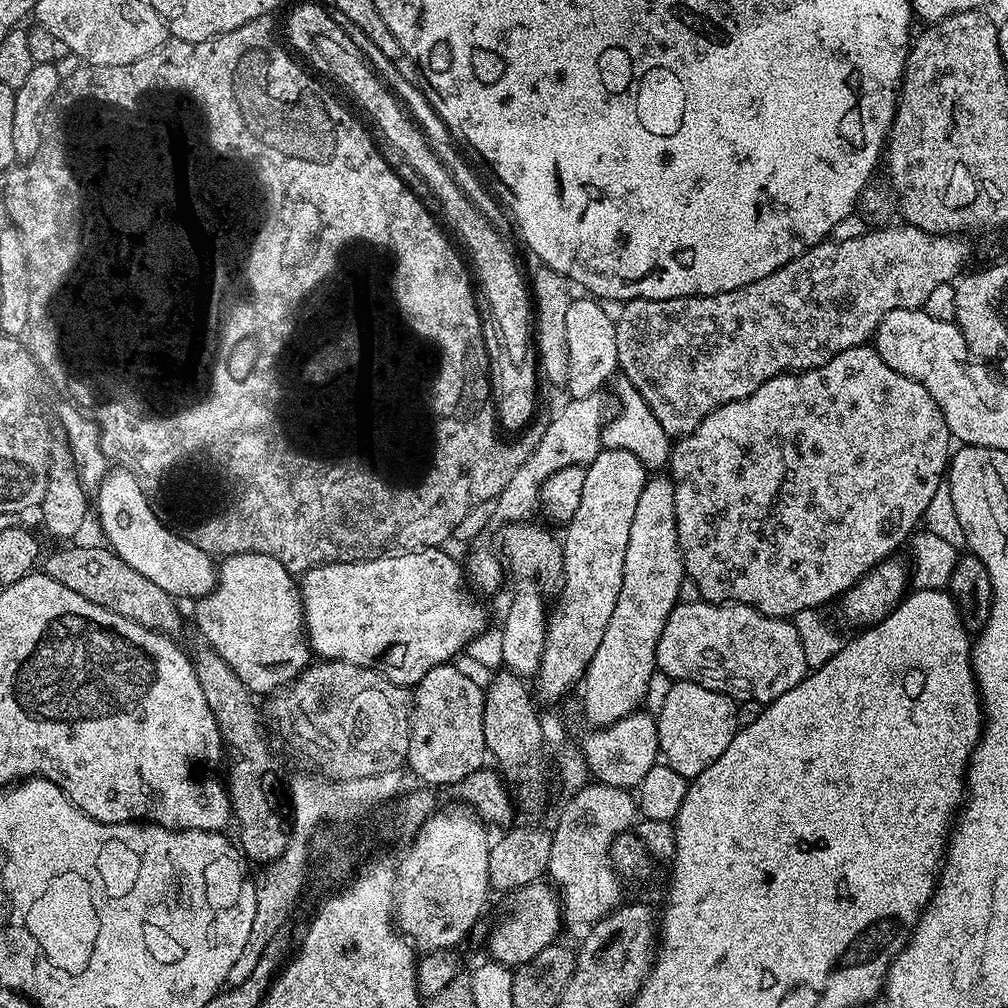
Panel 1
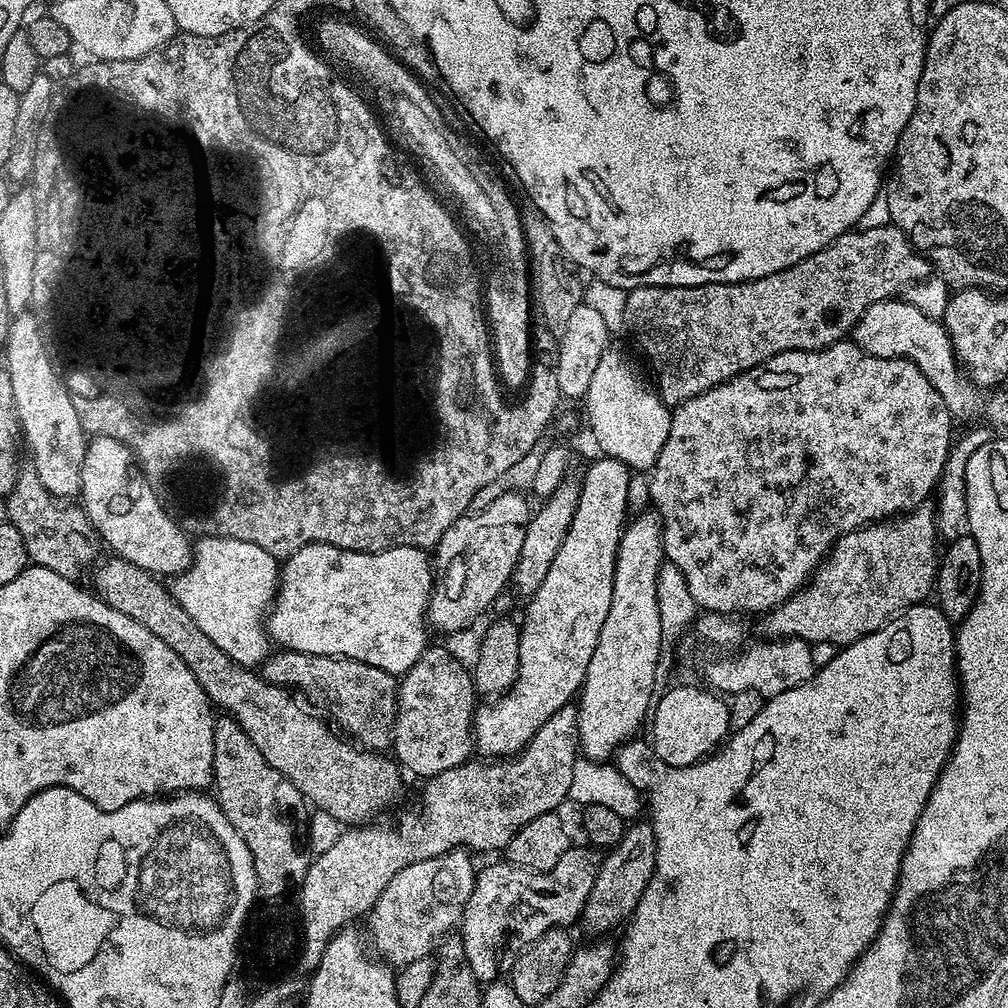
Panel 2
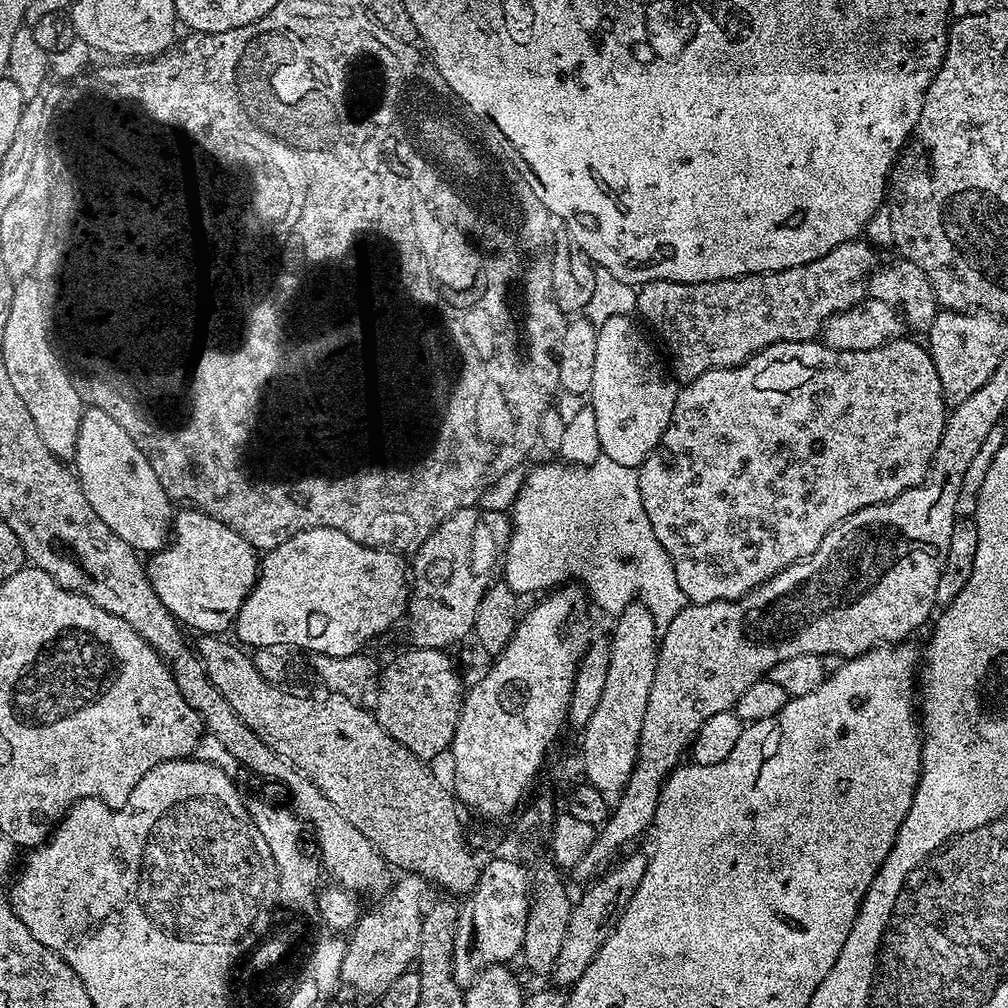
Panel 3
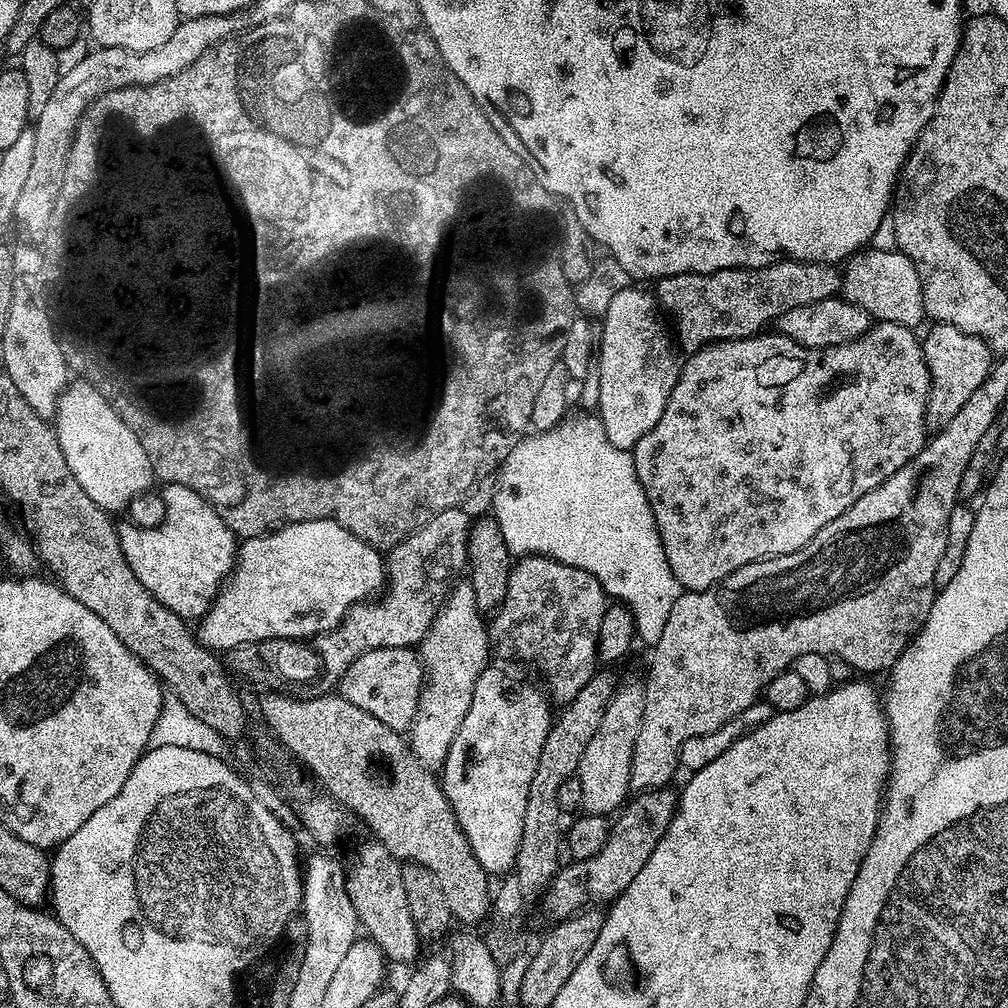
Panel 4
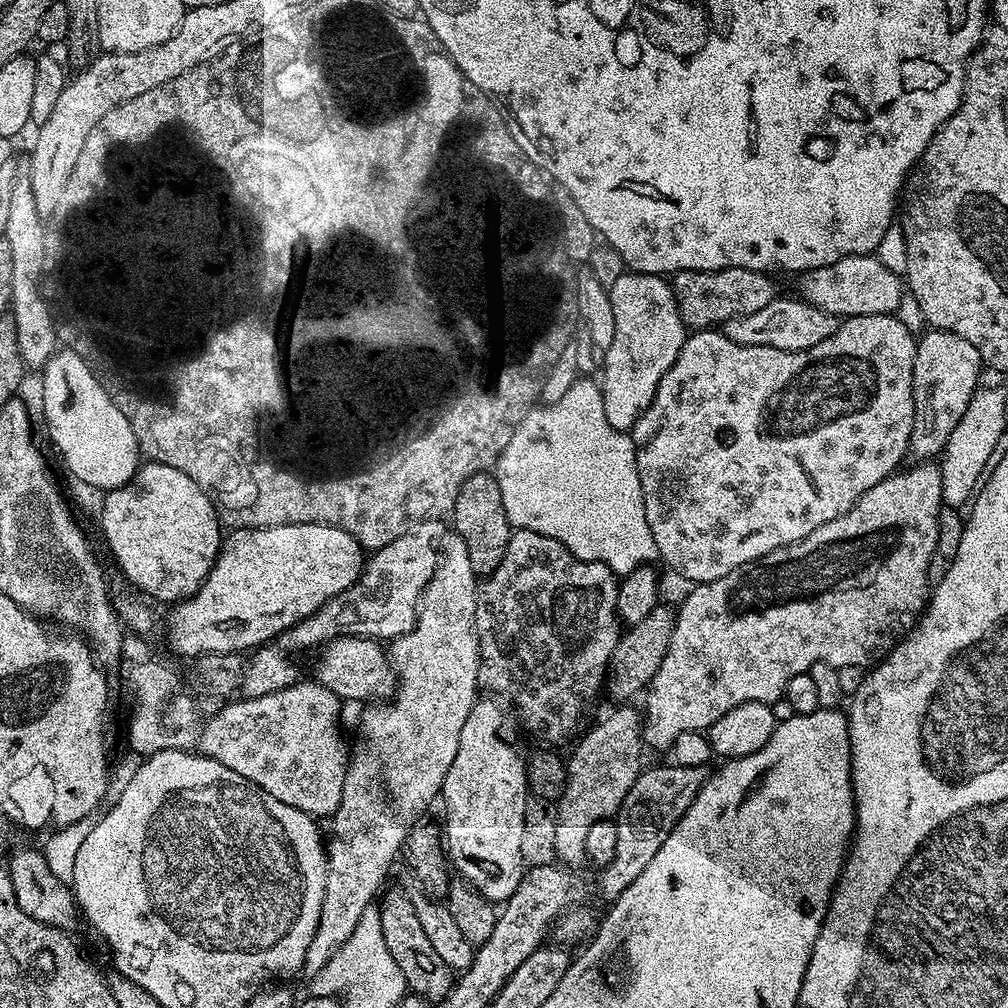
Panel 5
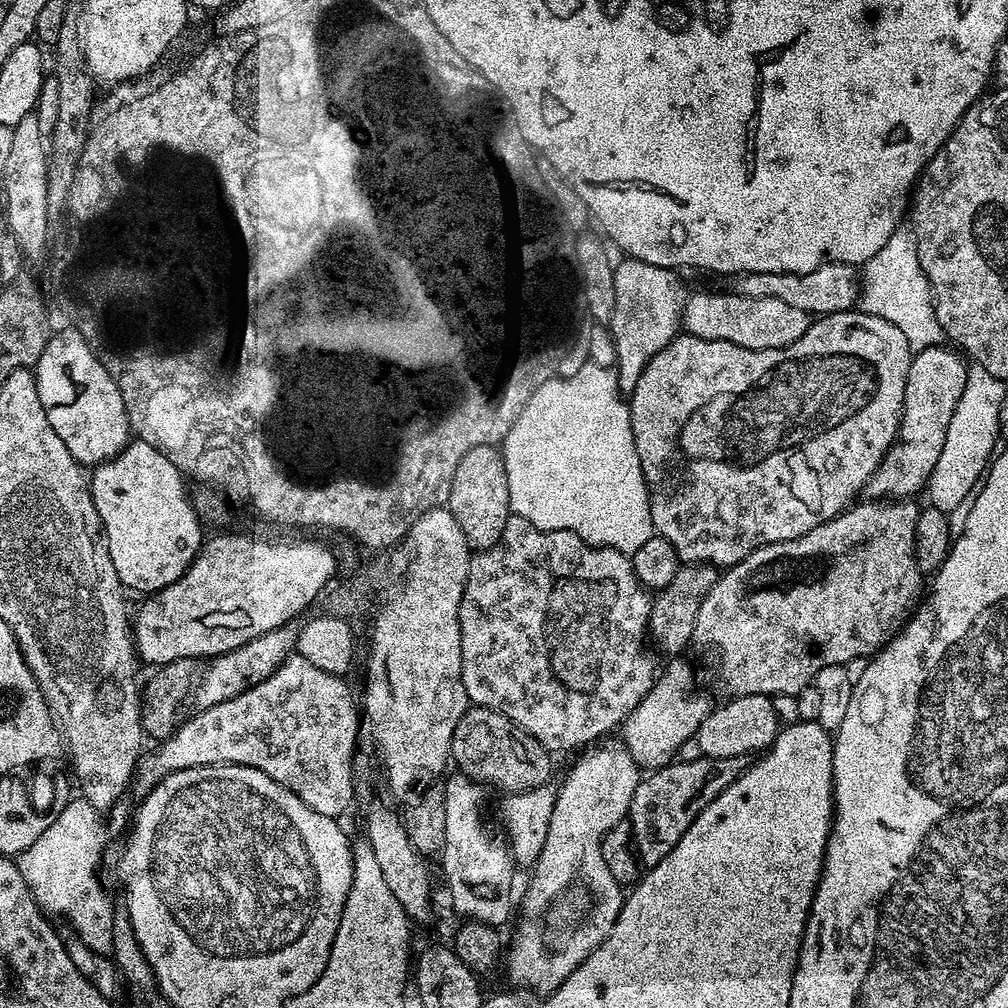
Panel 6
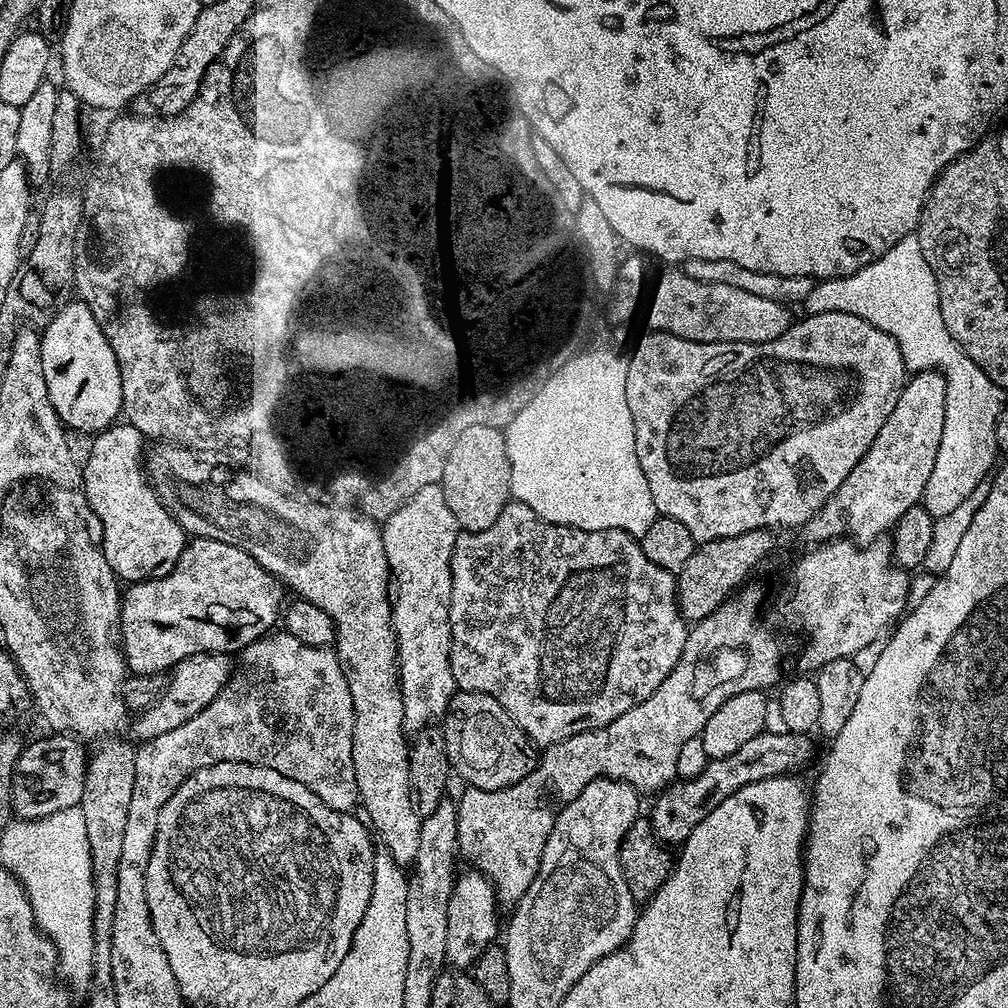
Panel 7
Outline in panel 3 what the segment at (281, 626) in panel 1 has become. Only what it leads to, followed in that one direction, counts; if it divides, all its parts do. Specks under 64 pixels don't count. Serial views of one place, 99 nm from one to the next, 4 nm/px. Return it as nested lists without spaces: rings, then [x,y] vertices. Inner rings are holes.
[[[184,506],[175,513],[174,535],[160,551],[147,557],[146,571],[162,606],[185,629],[197,628],[195,631],[200,634],[224,634],[235,625],[242,602],[256,585],[258,552],[242,534],[230,530],[218,518]]]

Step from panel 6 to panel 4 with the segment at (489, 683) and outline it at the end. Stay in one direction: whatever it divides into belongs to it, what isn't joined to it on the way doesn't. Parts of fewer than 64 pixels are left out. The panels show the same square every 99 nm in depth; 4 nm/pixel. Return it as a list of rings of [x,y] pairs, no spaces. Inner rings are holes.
[[[526,556],[517,559],[512,565],[512,573],[508,576],[504,600],[499,608],[491,613],[486,624],[491,651],[495,655],[497,652],[504,662],[525,660],[528,664],[536,664],[537,670],[544,675],[542,684],[551,703],[556,706],[566,705],[597,671],[596,631],[598,626],[602,626],[605,607],[604,587],[584,570],[566,566],[548,556]]]

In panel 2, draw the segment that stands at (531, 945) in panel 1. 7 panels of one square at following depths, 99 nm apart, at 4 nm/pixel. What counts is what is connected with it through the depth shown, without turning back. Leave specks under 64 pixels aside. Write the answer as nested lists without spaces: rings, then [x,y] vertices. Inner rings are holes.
[[[569,846],[554,870],[535,872],[507,862],[488,864],[476,873],[474,890],[466,904],[458,935],[464,943],[464,957],[481,982],[496,982],[511,973],[516,957],[551,928],[564,928],[584,915],[586,898],[594,886],[601,853],[595,847]]]

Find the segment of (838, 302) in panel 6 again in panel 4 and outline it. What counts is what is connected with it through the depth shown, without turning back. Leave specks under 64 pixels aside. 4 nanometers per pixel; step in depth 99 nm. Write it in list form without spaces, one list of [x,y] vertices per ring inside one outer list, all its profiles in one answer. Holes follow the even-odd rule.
[[[871,246],[848,257],[842,268],[840,292],[843,299],[854,306],[866,310],[873,321],[894,322],[898,326],[919,329],[920,323],[925,323],[922,288],[918,272],[906,254],[900,251],[883,252]]]

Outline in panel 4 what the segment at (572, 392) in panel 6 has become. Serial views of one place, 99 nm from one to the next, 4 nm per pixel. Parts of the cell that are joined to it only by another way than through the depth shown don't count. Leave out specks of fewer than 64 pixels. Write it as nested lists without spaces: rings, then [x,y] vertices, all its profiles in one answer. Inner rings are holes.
[[[579,414],[573,418],[565,418],[560,424],[539,434],[528,434],[512,447],[508,457],[504,459],[498,471],[495,473],[496,489],[492,492],[492,510],[496,524],[502,530],[502,538],[506,538],[506,546],[513,557],[523,558],[526,556],[548,556],[552,560],[572,566],[578,570],[584,570],[590,574],[599,584],[604,587],[605,593],[613,601],[625,605],[631,612],[636,623],[636,636],[647,646],[655,646],[658,638],[662,638],[662,629],[666,627],[666,618],[670,618],[670,609],[681,594],[681,587],[674,578],[674,570],[670,570],[670,562],[664,553],[662,538],[656,529],[654,514],[646,502],[646,494],[638,482],[638,474],[634,470],[631,451],[624,451],[614,447],[604,436],[603,426],[599,419],[588,414]]]

